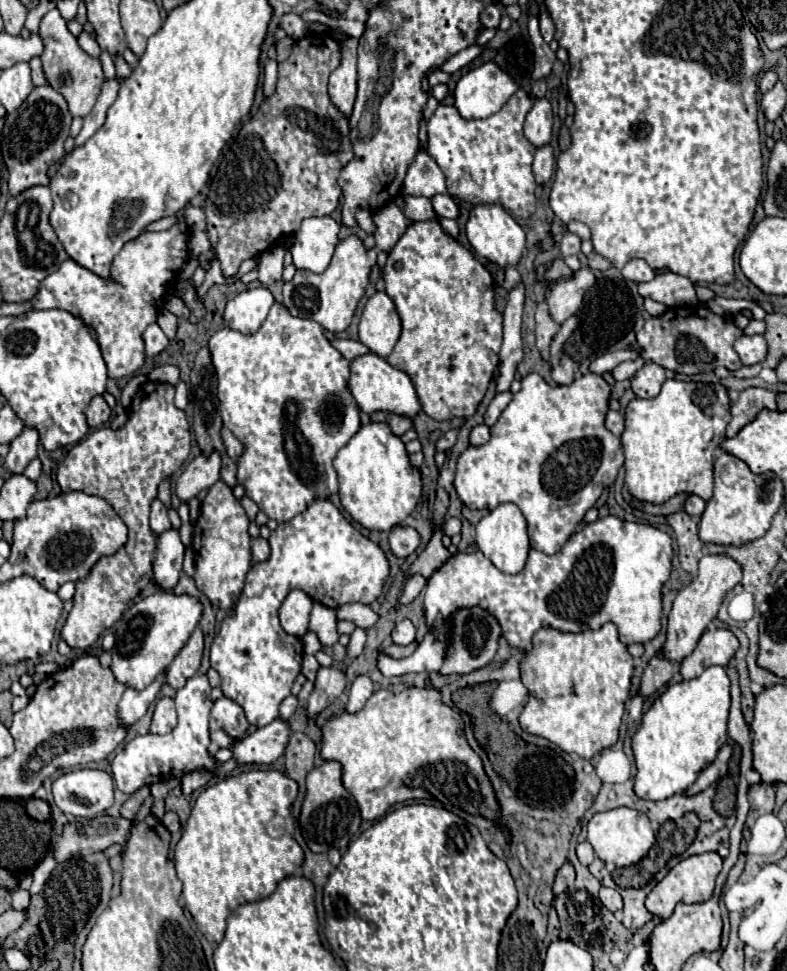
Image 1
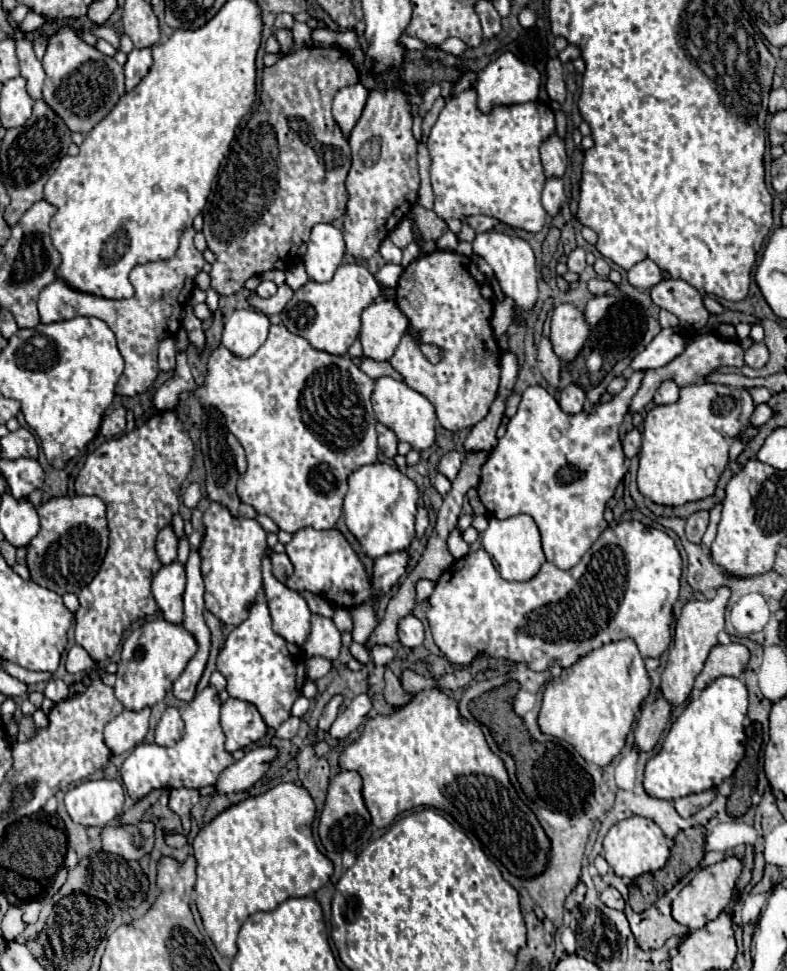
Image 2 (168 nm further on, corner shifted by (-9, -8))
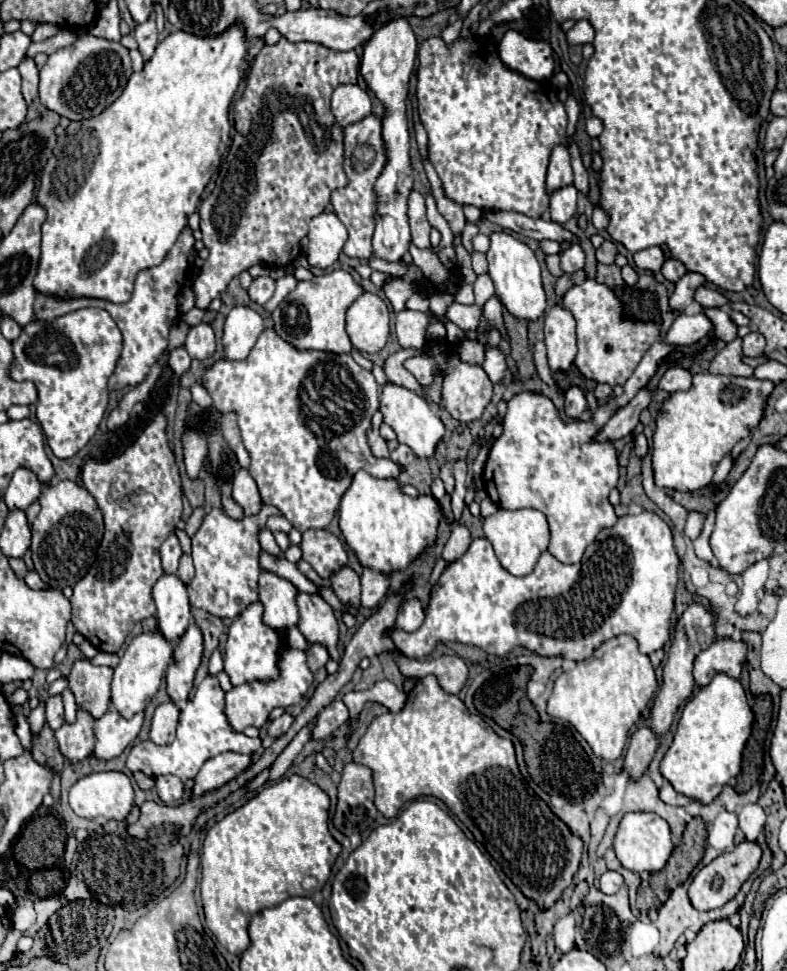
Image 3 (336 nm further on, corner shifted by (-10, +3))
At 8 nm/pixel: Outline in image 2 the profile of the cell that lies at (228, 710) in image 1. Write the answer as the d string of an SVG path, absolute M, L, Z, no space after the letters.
M229 697L221 707L221 727L227 737L225 749L229 753L249 747L251 743L259 741L267 731L259 711L251 703L233 697Z

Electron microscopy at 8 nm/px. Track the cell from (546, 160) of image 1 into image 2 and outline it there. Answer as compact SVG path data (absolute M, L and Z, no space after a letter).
M547 177L545 179L545 187L543 187L543 207L549 215L557 215L563 201L565 201L565 193L563 193L563 179L559 177Z

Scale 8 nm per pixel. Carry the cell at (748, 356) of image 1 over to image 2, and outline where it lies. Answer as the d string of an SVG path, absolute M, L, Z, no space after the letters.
M753 343L745 351L745 363L753 369L761 369L767 361L769 361L769 349L765 347L765 343Z

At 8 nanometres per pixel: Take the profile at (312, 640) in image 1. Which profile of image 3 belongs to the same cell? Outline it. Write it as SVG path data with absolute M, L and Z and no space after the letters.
M314 644L306 654L308 654L308 668L310 668L312 672L316 672L318 668L322 668L322 666L330 660L328 650L326 650L322 644Z

